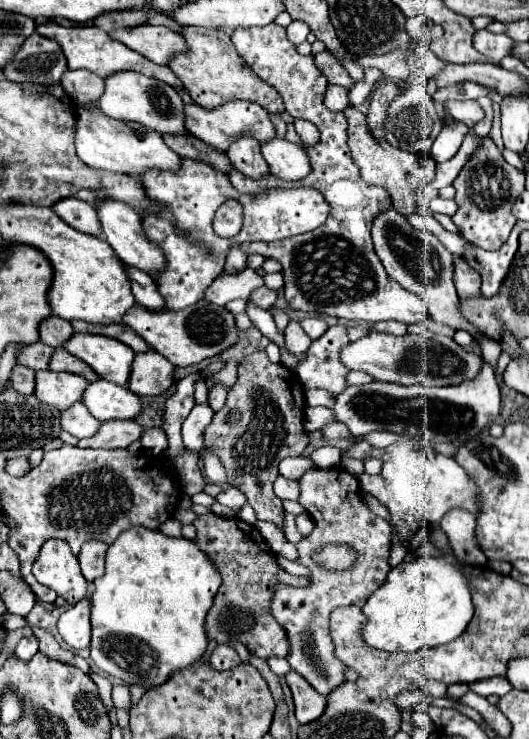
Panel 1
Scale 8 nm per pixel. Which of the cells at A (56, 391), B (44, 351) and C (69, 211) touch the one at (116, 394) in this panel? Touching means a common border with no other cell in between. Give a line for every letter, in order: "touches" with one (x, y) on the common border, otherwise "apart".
A: touches (84, 392)
B: apart
C: apart

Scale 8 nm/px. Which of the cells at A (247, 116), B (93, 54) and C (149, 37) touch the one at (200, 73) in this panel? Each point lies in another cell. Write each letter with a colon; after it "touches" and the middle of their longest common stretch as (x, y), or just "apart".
A: touches (230, 101)
B: touches (176, 76)
C: touches (179, 53)

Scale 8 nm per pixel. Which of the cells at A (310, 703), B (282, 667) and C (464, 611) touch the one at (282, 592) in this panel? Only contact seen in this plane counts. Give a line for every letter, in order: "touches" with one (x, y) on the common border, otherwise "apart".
A: touches (309, 683)
B: touches (289, 664)
C: touches (377, 587)

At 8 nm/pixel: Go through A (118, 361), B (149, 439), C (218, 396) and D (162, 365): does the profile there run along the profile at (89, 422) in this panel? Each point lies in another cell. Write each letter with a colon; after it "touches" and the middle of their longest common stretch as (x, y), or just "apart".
A: apart
B: apart
C: apart
D: apart

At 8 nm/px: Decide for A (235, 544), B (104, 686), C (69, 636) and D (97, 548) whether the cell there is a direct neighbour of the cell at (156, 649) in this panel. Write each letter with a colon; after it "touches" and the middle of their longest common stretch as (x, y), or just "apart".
A: touches (218, 588)
B: touches (104, 674)
C: touches (90, 622)
D: touches (105, 565)

